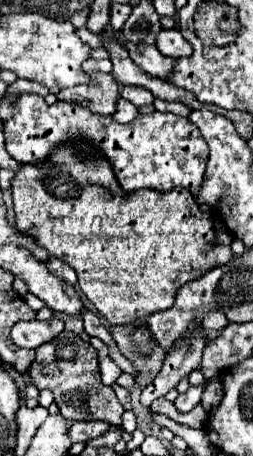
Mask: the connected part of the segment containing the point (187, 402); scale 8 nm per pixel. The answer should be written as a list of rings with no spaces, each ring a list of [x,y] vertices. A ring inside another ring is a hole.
[[[206,379],[202,385],[198,385],[198,387],[190,385],[186,393],[180,393],[180,395],[176,397],[176,401],[174,401],[176,409],[178,409],[178,411],[182,411],[182,413],[186,413],[186,411],[194,409],[194,407],[200,403],[200,397],[202,397],[202,393],[204,393],[206,385],[208,385],[208,379]]]

